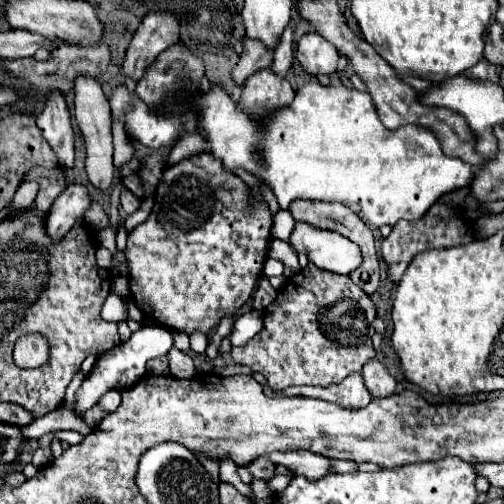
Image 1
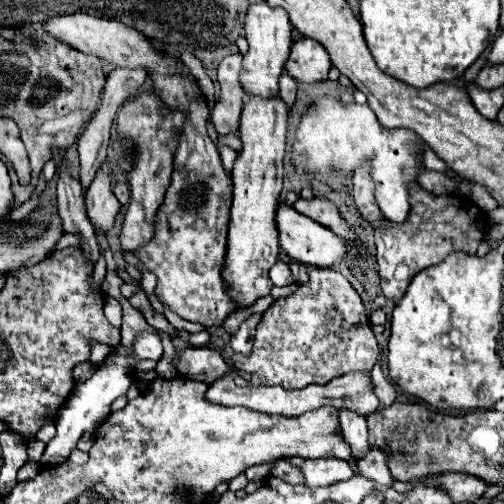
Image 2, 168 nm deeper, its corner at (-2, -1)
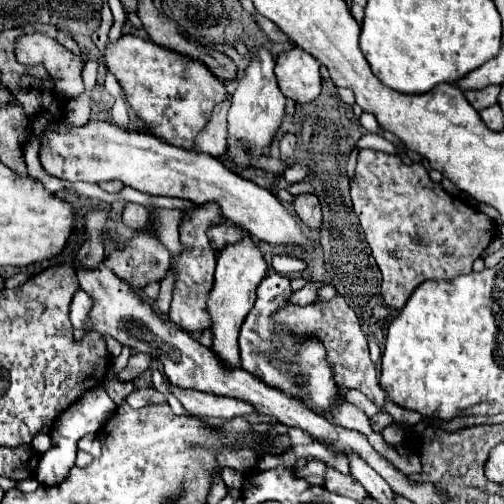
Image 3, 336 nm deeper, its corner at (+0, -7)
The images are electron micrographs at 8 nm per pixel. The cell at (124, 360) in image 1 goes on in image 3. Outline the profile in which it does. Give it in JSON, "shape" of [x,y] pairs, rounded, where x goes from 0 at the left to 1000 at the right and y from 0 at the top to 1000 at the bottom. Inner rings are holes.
{"shape":[[[187,766],[175,778],[167,778],[159,786],[159,794],[151,794],[139,810],[131,810],[131,817],[123,817],[123,825],[115,825],[115,833],[107,837],[103,853],[99,853],[99,869],[103,869],[103,889],[95,897],[87,897],[79,905],[75,929],[71,929],[71,948],[79,960],[99,964],[99,960],[119,960],[131,940],[139,937],[139,929],[147,925],[151,913],[151,897],[155,897],[155,873],[171,861],[187,861],[194,857],[214,833],[218,825],[230,817],[230,802],[222,798],[222,790],[214,786],[214,778],[206,774],[206,766]]]}

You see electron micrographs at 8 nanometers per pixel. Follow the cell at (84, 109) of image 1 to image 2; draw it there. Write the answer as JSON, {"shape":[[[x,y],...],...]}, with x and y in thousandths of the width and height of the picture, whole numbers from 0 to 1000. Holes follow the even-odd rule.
{"shape":[[[214,321],[202,325],[194,337],[187,361],[171,377],[171,425],[175,437],[183,440],[187,456],[210,464],[230,437],[230,425],[238,421],[242,405],[222,381],[222,361],[218,361],[218,329]]]}

